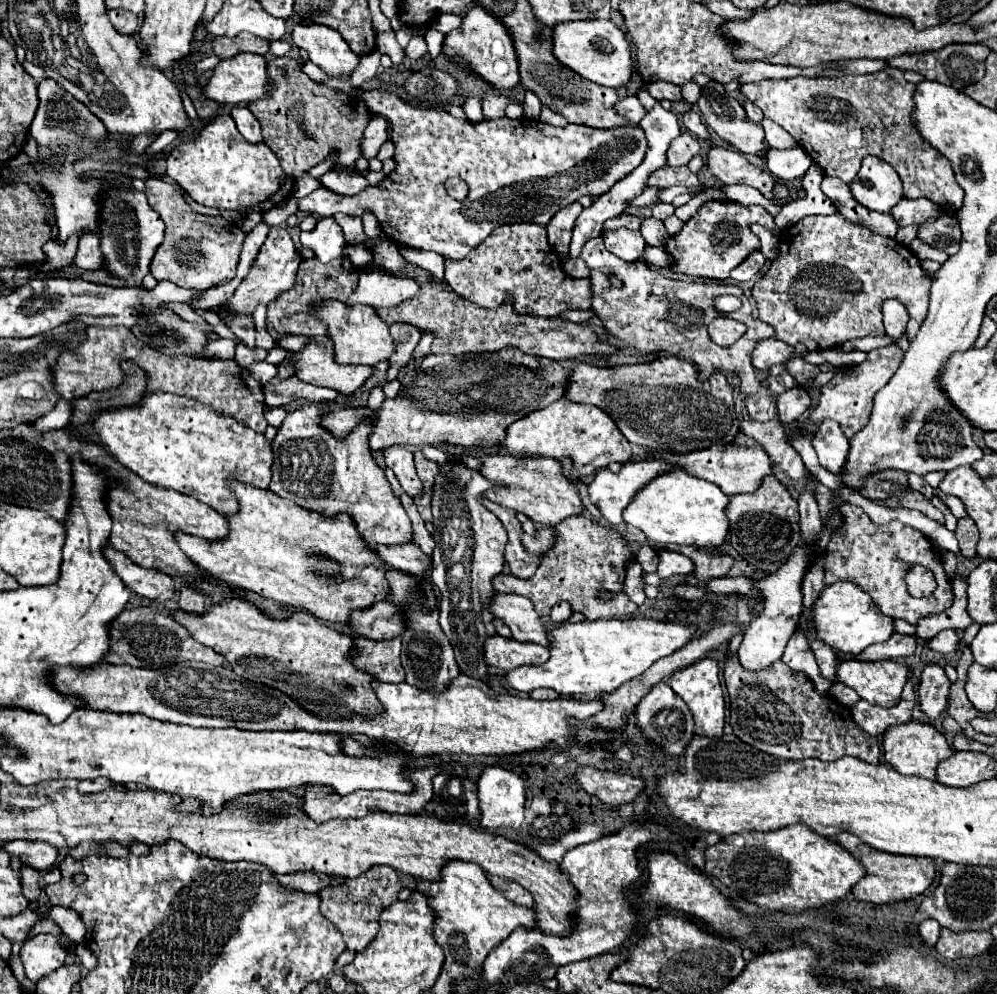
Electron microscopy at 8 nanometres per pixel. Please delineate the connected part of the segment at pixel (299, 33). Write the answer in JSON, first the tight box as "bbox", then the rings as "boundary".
{"bbox":[291,24,359,76],"boundary":[[[295,24],[291,32],[293,42],[303,48],[309,60],[321,66],[327,74],[341,76],[351,74],[359,62],[357,54],[353,54],[347,42],[329,26],[317,24]]]}

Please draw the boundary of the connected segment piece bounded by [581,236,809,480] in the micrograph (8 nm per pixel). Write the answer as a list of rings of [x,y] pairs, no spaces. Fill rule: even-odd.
[[[601,236],[595,238],[595,240],[589,240],[583,246],[581,258],[591,268],[593,308],[597,310],[597,316],[603,322],[603,326],[617,338],[617,342],[621,346],[635,346],[639,352],[667,352],[667,354],[683,356],[685,360],[695,362],[695,366],[701,372],[701,378],[707,378],[715,370],[737,372],[743,378],[743,386],[741,386],[741,392],[739,392],[737,402],[735,402],[741,432],[747,434],[749,438],[753,438],[755,442],[759,442],[765,448],[765,452],[769,454],[769,458],[785,474],[789,474],[793,480],[807,480],[809,478],[809,472],[805,470],[801,456],[787,442],[785,428],[781,426],[781,420],[777,418],[775,408],[771,406],[769,420],[763,420],[763,422],[751,418],[749,412],[747,412],[749,396],[765,390],[755,378],[755,370],[753,370],[753,364],[751,364],[751,352],[761,340],[773,338],[773,326],[751,316],[749,300],[745,298],[741,288],[721,286],[721,284],[703,284],[703,282],[667,280],[665,276],[661,276],[659,270],[655,270],[655,268],[651,268],[643,262],[629,264],[629,262],[623,262],[621,258],[617,258],[615,254],[607,252]],[[603,266],[609,266],[609,268],[615,270],[615,276],[623,282],[621,288],[611,286],[609,276],[599,272],[599,268]],[[723,294],[731,294],[731,296],[737,296],[741,300],[741,308],[735,310],[735,312],[729,312],[729,318],[739,320],[747,326],[747,332],[741,336],[741,340],[737,340],[729,348],[721,348],[721,346],[713,344],[709,334],[707,334],[707,324],[713,318],[719,316],[719,312],[715,308],[715,298],[723,296]]]

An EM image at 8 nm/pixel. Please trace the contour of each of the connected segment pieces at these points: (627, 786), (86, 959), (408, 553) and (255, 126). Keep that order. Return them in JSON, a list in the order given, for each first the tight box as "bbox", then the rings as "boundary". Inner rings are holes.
[{"bbox":[575,766,645,806],"boundary":[[[589,766],[579,768],[575,780],[587,794],[597,796],[601,802],[609,806],[629,804],[645,790],[643,778],[635,778],[631,774],[617,774],[609,770],[597,770]]]},{"bbox":[77,944,97,970],"boundary":[[[79,944],[77,946],[77,958],[83,962],[83,966],[87,970],[93,970],[93,966],[97,966],[97,956],[85,944]]]},{"bbox":[377,544,431,574],"boundary":[[[417,544],[403,546],[377,546],[377,554],[395,570],[405,570],[407,574],[423,574],[431,568],[431,556],[427,556]]]},{"bbox":[231,106,263,144],"boundary":[[[233,106],[231,116],[237,124],[237,130],[245,136],[245,140],[249,140],[251,144],[259,144],[263,140],[261,136],[261,126],[257,122],[257,118],[249,112],[247,106]]]}]

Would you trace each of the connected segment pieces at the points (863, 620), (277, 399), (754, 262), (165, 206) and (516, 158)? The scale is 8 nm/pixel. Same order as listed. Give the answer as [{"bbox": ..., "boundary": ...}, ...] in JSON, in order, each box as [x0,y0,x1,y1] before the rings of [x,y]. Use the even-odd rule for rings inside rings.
[{"bbox":[813,582,895,654],"boundary":[[[835,582],[827,586],[813,604],[813,610],[819,638],[823,638],[835,652],[841,654],[859,654],[875,642],[889,640],[895,632],[893,618],[885,616],[871,596],[853,582]]]},{"bbox":[263,376,349,406],"boundary":[[[295,376],[283,380],[277,386],[265,384],[263,394],[265,394],[265,404],[267,406],[287,406],[287,404],[296,400],[296,398],[305,398],[312,402],[334,400],[338,397],[344,398],[344,401],[349,400],[349,397],[343,396],[336,390],[304,383],[297,380]]]},{"bbox":[731,252,767,282],"boundary":[[[753,252],[753,254],[749,254],[749,258],[745,258],[745,262],[741,262],[741,266],[737,266],[731,272],[731,278],[737,282],[747,282],[759,274],[759,270],[765,266],[765,262],[767,260],[761,252]]]},{"bbox":[145,178,245,290],"boundary":[[[149,178],[145,186],[149,206],[165,220],[165,242],[159,246],[151,262],[151,274],[157,280],[169,278],[177,286],[191,290],[207,290],[211,286],[221,286],[233,280],[239,264],[241,246],[245,240],[241,228],[237,224],[227,222],[221,216],[211,218],[195,214],[191,206],[183,200],[183,196],[165,180]]]},{"bbox":[297,90,647,260],"boundary":[[[385,90],[363,92],[361,98],[375,112],[391,122],[391,140],[395,144],[395,170],[383,178],[377,186],[367,186],[361,194],[339,196],[325,188],[317,188],[305,198],[297,200],[297,208],[309,216],[333,216],[337,212],[359,216],[365,210],[373,210],[385,236],[399,246],[431,250],[451,260],[463,260],[471,248],[475,248],[483,238],[487,238],[493,228],[513,222],[533,222],[545,226],[557,210],[575,202],[579,196],[597,198],[605,194],[615,182],[631,174],[645,158],[647,140],[639,126],[625,126],[613,130],[597,130],[589,126],[569,124],[565,128],[555,128],[545,122],[535,122],[527,118],[499,118],[469,122],[447,114],[441,108],[417,108],[401,100],[397,94]],[[457,176],[467,182],[469,194],[463,202],[447,196],[443,182]]]}]

